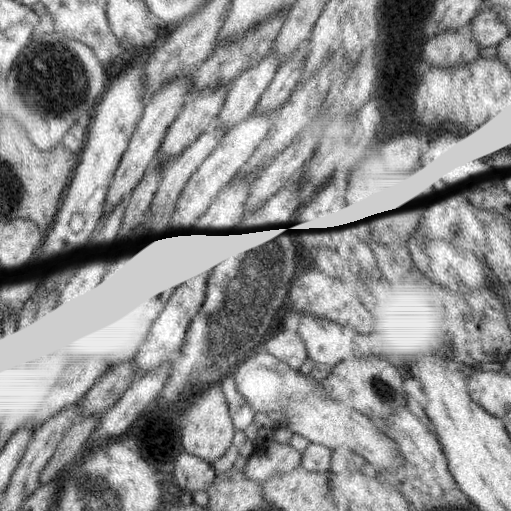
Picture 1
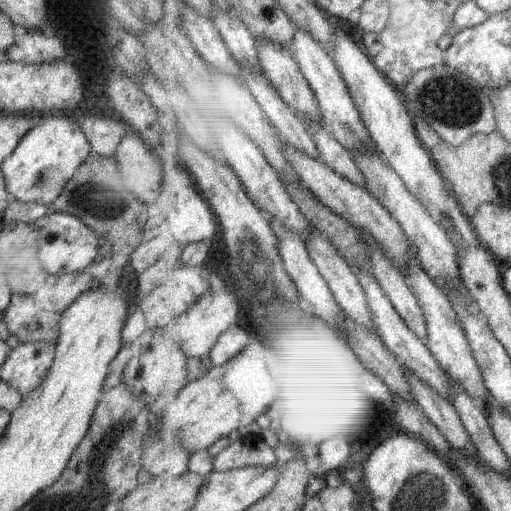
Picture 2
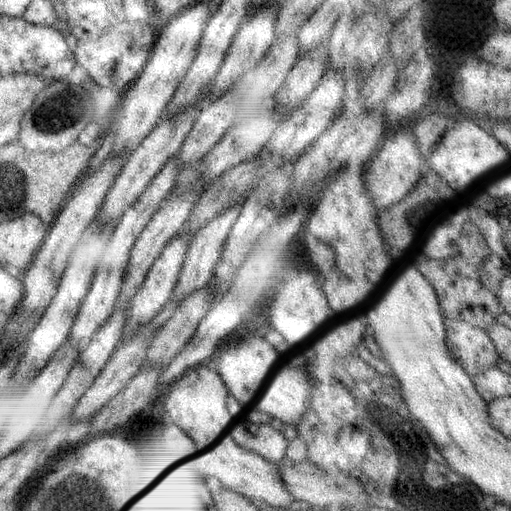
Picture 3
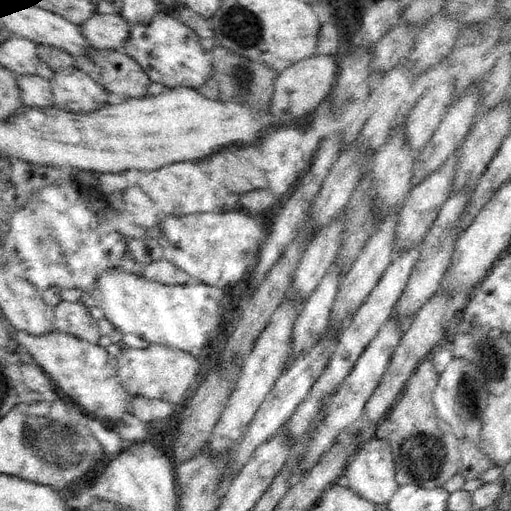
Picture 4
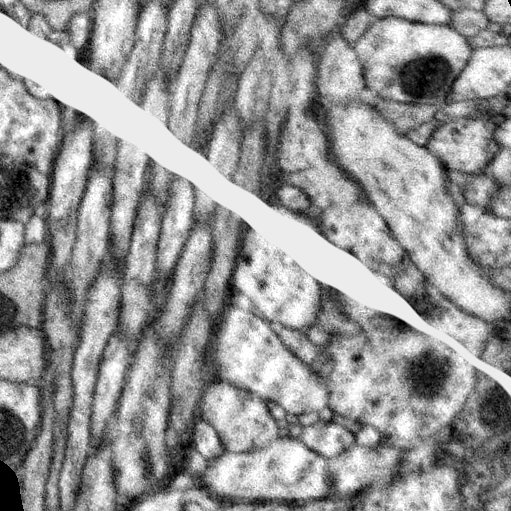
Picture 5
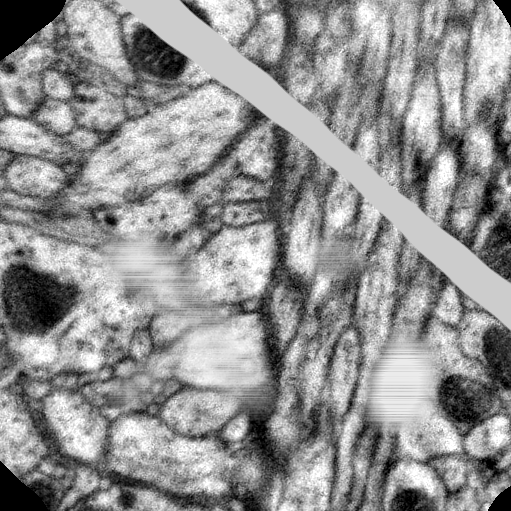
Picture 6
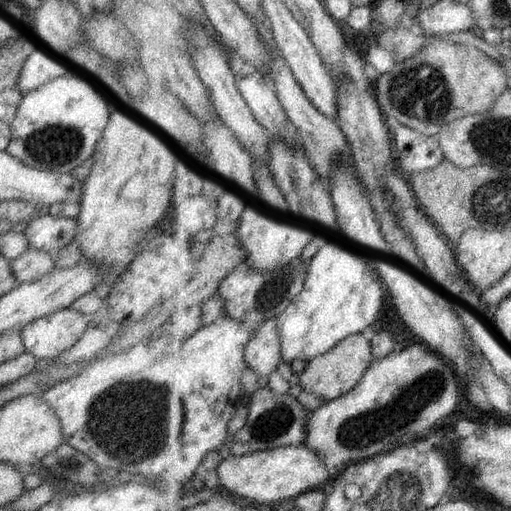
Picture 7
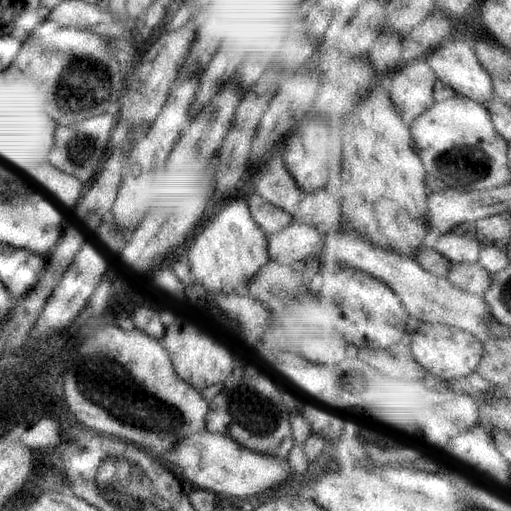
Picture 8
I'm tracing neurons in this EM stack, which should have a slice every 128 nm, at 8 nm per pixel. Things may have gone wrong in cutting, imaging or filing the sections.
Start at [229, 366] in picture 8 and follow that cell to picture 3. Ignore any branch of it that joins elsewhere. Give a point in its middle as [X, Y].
[195, 403]

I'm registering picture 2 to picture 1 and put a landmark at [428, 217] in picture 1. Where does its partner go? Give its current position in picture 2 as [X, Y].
[83, 226]

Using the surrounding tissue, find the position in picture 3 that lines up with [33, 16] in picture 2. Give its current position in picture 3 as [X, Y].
[491, 30]

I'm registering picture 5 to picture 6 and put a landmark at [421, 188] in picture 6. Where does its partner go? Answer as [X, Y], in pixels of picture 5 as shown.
[121, 158]

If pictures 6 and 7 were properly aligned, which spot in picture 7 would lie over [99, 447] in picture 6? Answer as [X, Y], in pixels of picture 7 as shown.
[289, 469]

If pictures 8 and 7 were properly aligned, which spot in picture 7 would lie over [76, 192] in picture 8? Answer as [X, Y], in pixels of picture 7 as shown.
[415, 186]

